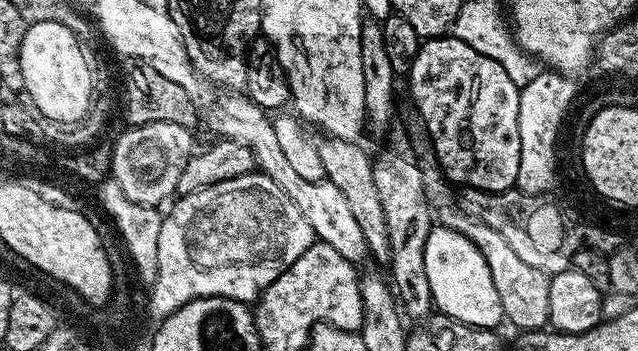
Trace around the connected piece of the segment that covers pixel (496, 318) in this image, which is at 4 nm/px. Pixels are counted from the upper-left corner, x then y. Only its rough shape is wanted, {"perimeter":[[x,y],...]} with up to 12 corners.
{"perimeter":[[445,225],[423,263],[434,306],[496,330],[503,307],[487,259]]}

